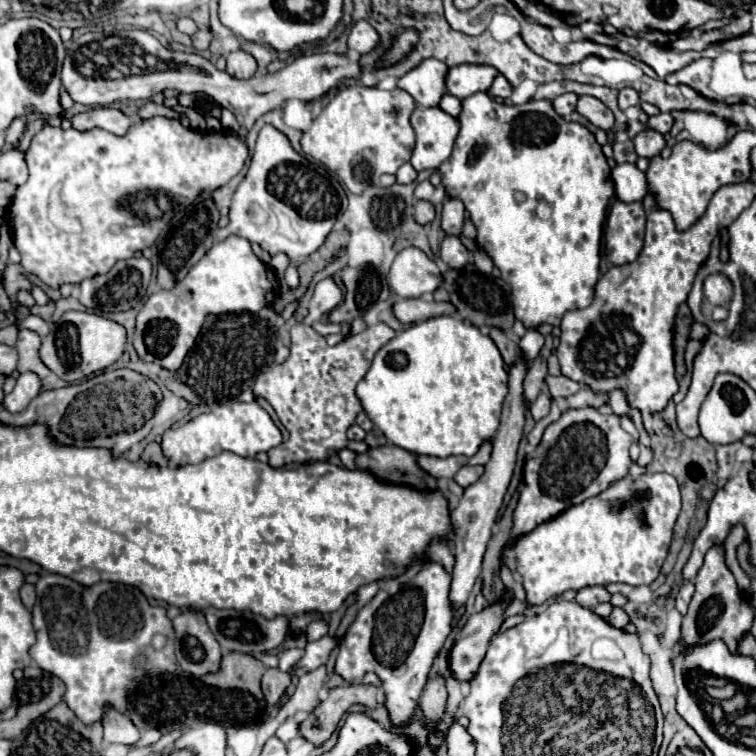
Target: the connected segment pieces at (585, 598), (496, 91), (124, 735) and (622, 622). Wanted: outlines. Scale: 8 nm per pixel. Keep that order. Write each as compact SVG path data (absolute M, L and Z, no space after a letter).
M587 586L577 592L577 602L585 608L595 608L601 602L609 602L611 594L603 586Z
M499 74L499 76L493 80L493 84L491 84L491 88L487 90L487 94L489 94L489 96L499 96L499 98L509 98L511 94L509 94L509 82L507 82L507 78Z
M105 708L101 722L103 722L103 730L105 730L105 742L133 746L139 740L139 730L133 726L133 722L125 714L121 714L113 708Z
M613 608L609 620L607 620L611 626L615 628L625 628L629 624L629 616L623 612L623 608Z

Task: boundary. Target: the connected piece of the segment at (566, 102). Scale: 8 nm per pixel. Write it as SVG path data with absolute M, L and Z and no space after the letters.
M563 94L553 100L553 108L559 116L569 116L575 110L575 102L577 102L577 94Z

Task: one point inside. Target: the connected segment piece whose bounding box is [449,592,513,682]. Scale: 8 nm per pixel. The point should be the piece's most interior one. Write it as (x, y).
(466, 655)

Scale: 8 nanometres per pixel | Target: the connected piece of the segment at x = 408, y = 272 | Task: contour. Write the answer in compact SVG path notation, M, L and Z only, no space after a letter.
M405 248L397 254L389 270L389 286L399 298L419 298L431 294L441 284L441 270L419 248Z

